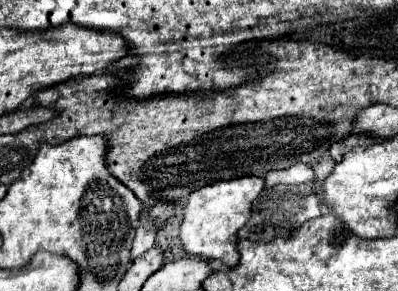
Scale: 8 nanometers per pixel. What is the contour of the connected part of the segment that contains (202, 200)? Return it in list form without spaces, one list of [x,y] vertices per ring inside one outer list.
[[[244,176],[234,180],[224,180],[218,184],[204,186],[200,190],[194,190],[188,198],[188,204],[184,206],[184,222],[180,226],[180,240],[188,254],[220,260],[226,266],[234,268],[240,260],[236,242],[238,242],[238,230],[244,228],[244,224],[250,220],[252,214],[252,202],[258,198],[258,194],[264,188],[264,178],[258,176]]]

